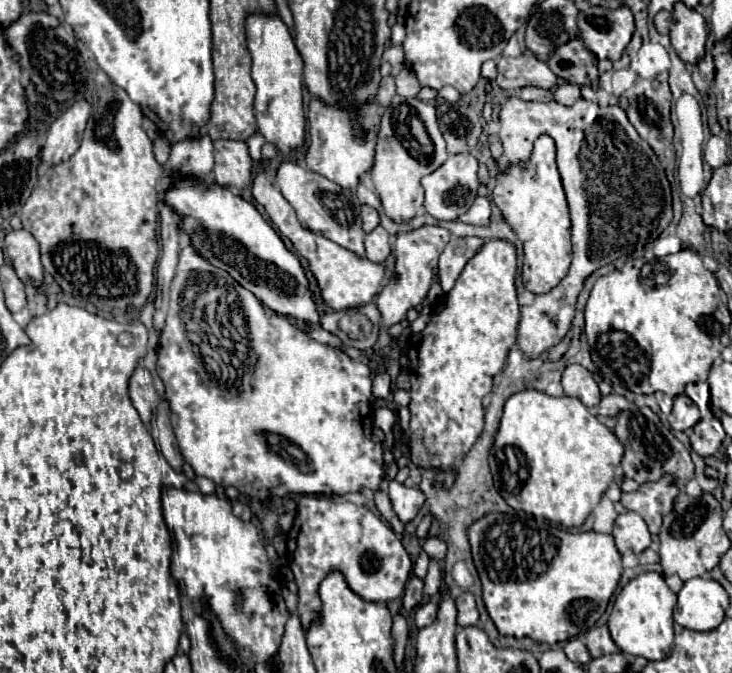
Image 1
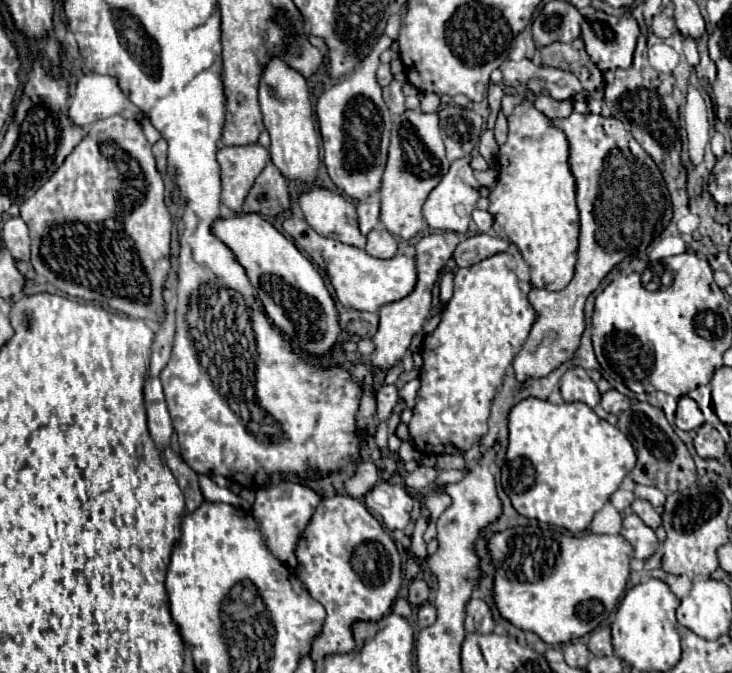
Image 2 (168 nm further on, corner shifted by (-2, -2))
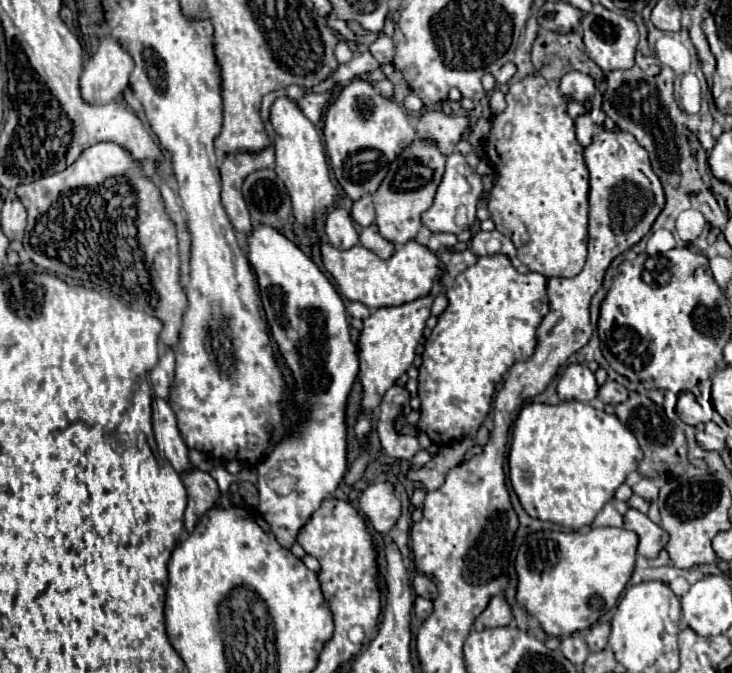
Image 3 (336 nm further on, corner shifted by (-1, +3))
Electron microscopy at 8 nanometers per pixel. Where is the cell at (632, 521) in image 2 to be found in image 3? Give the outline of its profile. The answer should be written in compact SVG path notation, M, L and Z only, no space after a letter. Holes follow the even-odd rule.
M628 510L624 514L624 528L638 534L638 538L640 538L638 554L642 554L646 558L656 558L658 552L668 542L668 534L658 524L654 524L646 514L642 514L638 510Z

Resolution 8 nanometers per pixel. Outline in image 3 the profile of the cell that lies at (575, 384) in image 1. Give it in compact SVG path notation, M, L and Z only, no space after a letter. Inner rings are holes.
M568 364L558 380L560 400L580 400L590 402L598 394L598 384L594 374L582 364Z

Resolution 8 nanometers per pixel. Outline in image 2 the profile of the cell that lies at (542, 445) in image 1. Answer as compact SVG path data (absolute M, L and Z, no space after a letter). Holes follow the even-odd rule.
M529 397L509 413L509 449L501 467L501 485L523 517L581 533L591 525L593 515L609 501L609 495L619 489L623 477L635 467L635 461L637 455L629 439L617 427L597 417L585 403L553 405Z

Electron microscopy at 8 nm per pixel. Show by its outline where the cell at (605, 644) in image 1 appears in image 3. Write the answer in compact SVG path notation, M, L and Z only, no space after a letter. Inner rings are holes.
M598 622L590 628L586 634L586 642L590 646L590 652L600 652L608 646L608 636L610 636L610 624L608 622Z

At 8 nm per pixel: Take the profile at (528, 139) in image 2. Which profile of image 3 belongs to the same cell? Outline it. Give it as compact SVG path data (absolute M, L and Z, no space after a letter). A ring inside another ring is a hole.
M526 76L506 92L506 110L492 120L490 136L482 142L490 164L496 170L496 182L488 200L488 212L498 232L512 238L518 260L532 272L546 278L576 276L586 262L588 242L588 170L582 158L582 146L574 134L574 122L566 112L558 80Z

